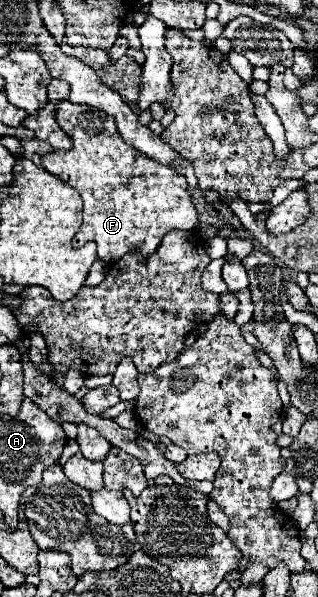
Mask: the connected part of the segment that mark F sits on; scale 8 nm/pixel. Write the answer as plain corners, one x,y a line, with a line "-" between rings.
58,101
56,121
70,135
74,145
70,151
50,151
42,155
42,167
82,195
83,221
72,239
74,247
96,241
102,261
118,261
132,249
148,257
170,229
196,227
198,213
186,193
186,177
126,145
110,115
96,107

